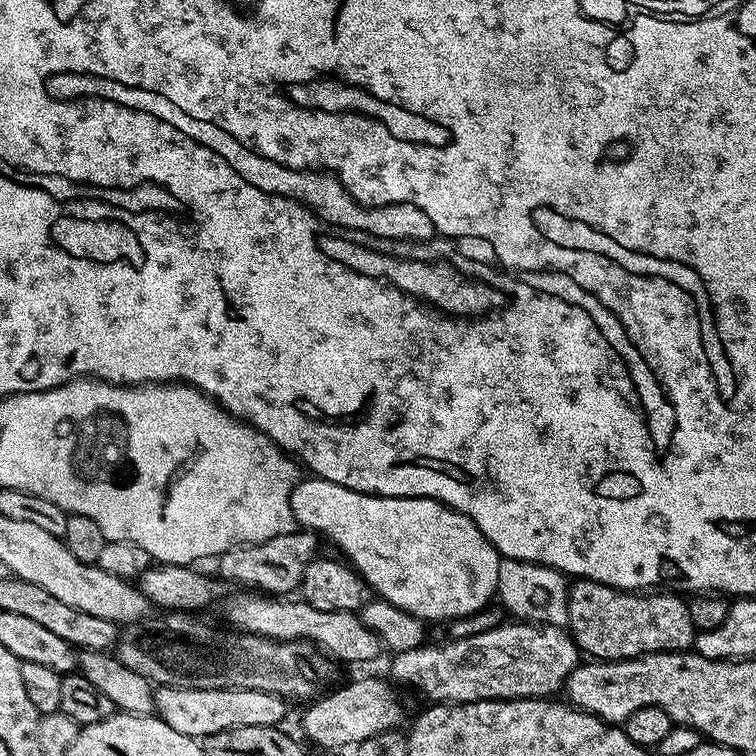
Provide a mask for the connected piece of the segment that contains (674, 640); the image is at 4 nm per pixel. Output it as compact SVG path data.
M583 578L573 579L568 589L568 623L566 628L581 653L596 662L629 660L651 652L687 652L693 647L697 633L694 622L690 618L688 600L675 591L623 592L621 588L611 588L602 582Z

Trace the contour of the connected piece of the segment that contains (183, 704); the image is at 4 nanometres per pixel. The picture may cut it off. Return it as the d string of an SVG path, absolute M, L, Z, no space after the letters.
M157 687L154 691L154 712L170 730L193 738L218 734L218 730L230 730L238 726L276 726L284 716L286 701L280 696L266 694L262 690L190 690L189 688Z

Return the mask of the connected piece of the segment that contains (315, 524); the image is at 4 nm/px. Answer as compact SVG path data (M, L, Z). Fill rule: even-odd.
M302 478L290 494L293 521L340 548L339 555L352 566L379 599L419 620L462 619L481 612L493 603L502 559L496 547L474 526L466 514L455 512L439 500L425 496L372 496L319 478Z

